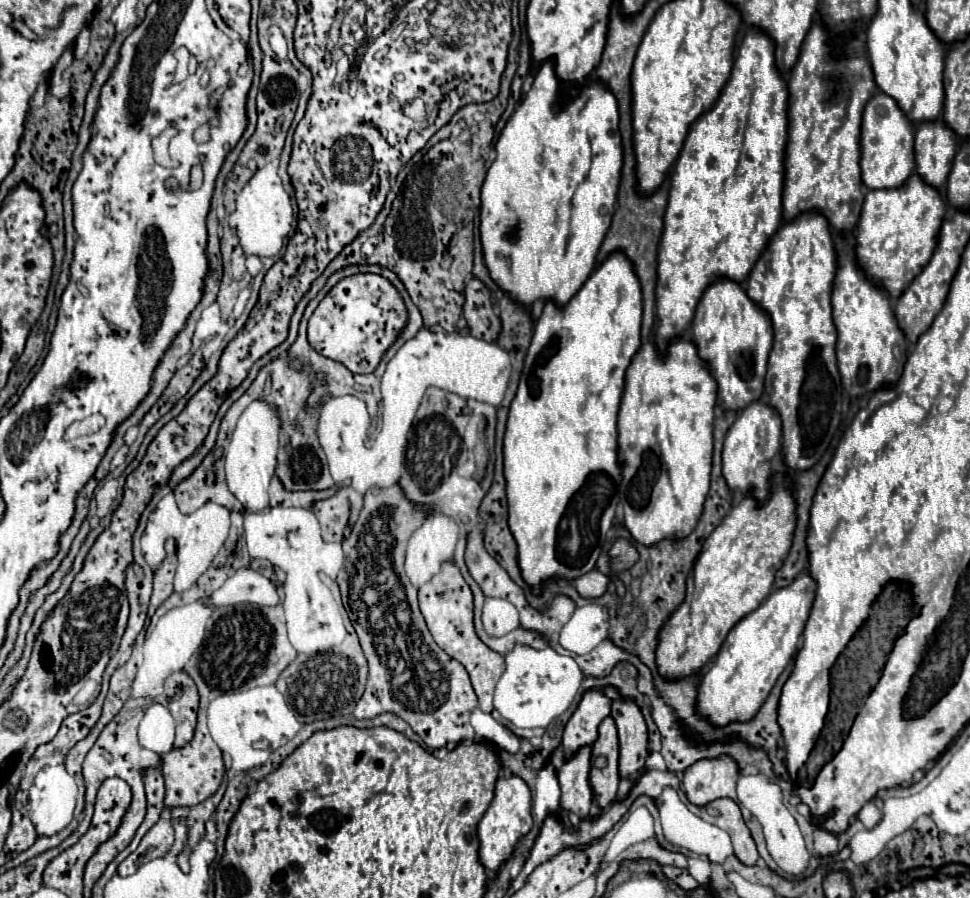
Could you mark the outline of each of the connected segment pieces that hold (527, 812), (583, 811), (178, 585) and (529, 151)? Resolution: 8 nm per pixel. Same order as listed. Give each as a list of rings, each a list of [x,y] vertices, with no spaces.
[[[501,777],[495,785],[495,797],[477,827],[477,835],[479,835],[479,843],[481,843],[481,847],[479,847],[481,865],[489,873],[497,873],[513,857],[513,851],[517,849],[519,841],[531,831],[531,827],[533,827],[531,789],[519,777],[509,777],[509,779]]]
[[[583,747],[577,755],[565,761],[557,773],[561,787],[561,809],[565,813],[577,815],[581,821],[589,817],[593,797],[589,785],[589,767],[591,767],[591,747]]]
[[[205,503],[197,511],[185,515],[179,533],[175,535],[175,543],[179,545],[179,563],[177,563],[177,571],[175,571],[175,579],[173,579],[175,593],[183,593],[183,591],[191,589],[197,583],[199,575],[203,575],[209,569],[209,565],[213,563],[215,555],[219,553],[221,545],[227,539],[229,523],[231,523],[229,511],[215,503]]]
[[[553,63],[539,67],[531,91],[507,121],[497,145],[497,159],[487,171],[480,205],[480,239],[491,279],[519,303],[533,307],[537,299],[555,299],[559,307],[587,281],[615,209],[623,165],[619,113],[613,93],[603,83],[587,83],[575,99],[561,95]]]

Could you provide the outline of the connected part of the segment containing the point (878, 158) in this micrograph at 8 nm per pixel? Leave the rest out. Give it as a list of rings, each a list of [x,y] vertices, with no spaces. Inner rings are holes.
[[[887,95],[871,97],[863,111],[861,123],[861,181],[869,189],[901,187],[907,175],[915,171],[913,161],[913,125],[905,119],[897,103]]]

